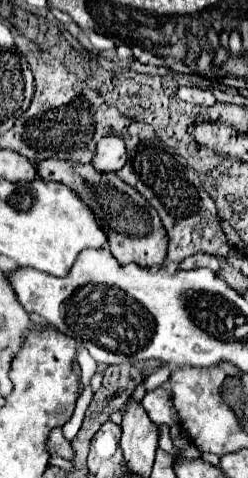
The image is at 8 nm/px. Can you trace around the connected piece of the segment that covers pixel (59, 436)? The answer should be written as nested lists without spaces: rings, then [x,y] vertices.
[[[61,427],[51,429],[51,433],[49,433],[49,437],[47,437],[47,443],[45,443],[45,445],[47,445],[47,451],[49,451],[49,455],[51,455],[51,457],[59,455],[59,457],[63,457],[63,459],[69,459],[69,461],[71,461],[71,457],[73,457],[71,441],[69,441],[69,439],[65,439],[65,435],[63,435]]]

